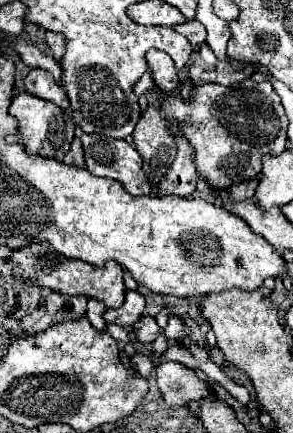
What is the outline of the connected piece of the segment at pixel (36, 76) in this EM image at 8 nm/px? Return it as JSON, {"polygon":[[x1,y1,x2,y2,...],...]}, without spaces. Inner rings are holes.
{"polygon":[[30,70,30,74,24,78,24,86,26,86,26,92,44,100,52,100,60,108,68,108,66,92,62,86,54,82,52,74,44,70]]}

